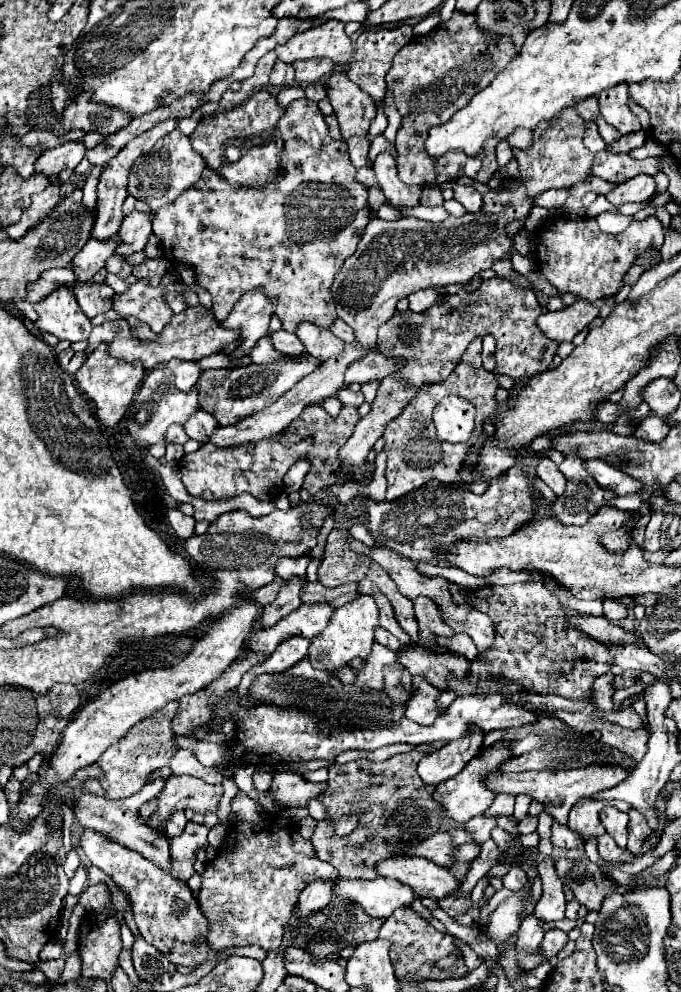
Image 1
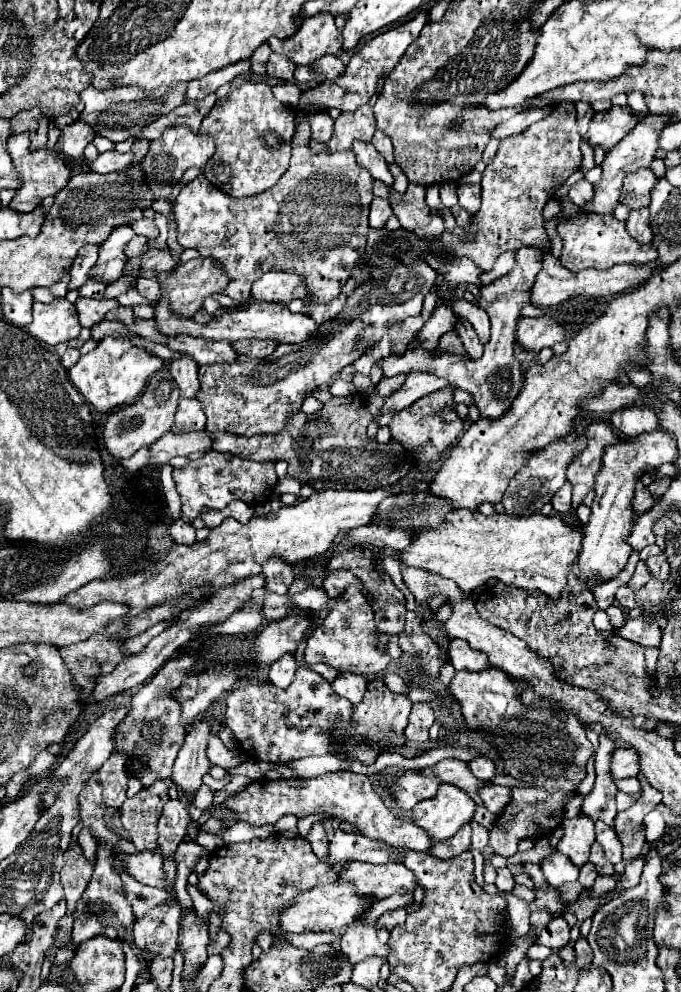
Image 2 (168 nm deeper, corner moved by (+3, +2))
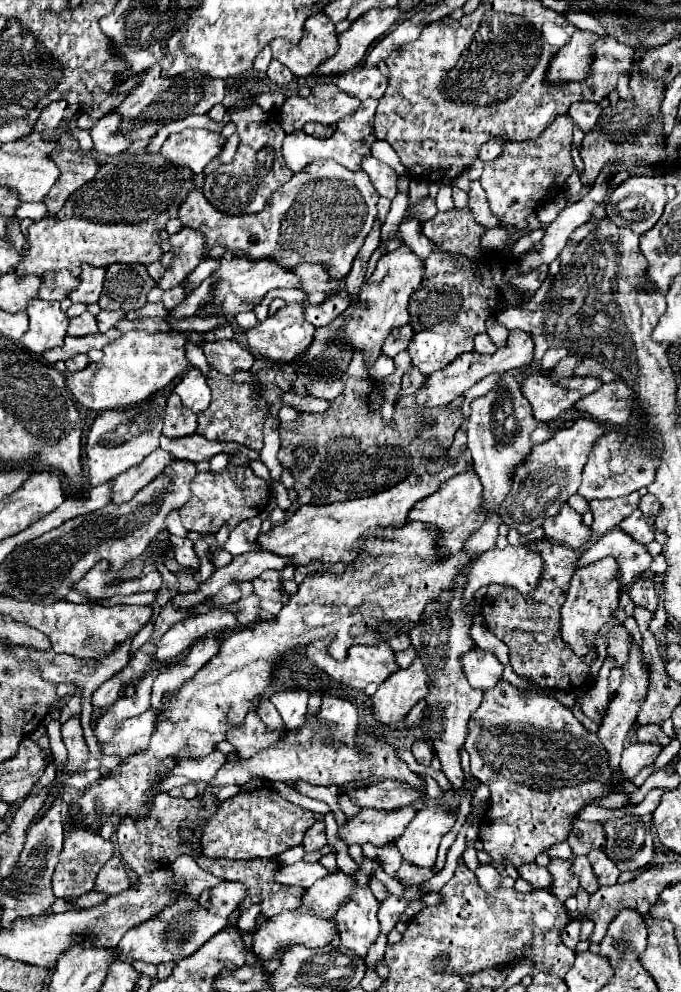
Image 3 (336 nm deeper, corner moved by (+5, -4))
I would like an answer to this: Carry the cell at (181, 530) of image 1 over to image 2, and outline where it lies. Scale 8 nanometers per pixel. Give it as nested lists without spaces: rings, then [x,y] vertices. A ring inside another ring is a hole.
[[[177,520],[171,524],[169,528],[169,534],[171,538],[177,542],[177,544],[185,544],[185,546],[191,546],[195,542],[195,528],[185,524],[183,520]]]

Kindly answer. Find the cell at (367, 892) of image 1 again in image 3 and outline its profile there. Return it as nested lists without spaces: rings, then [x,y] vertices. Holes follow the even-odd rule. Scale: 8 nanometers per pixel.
[[[283,910],[273,918],[267,918],[261,928],[253,934],[253,952],[263,958],[279,958],[281,956],[281,948],[293,946],[293,944],[303,944],[307,948],[325,948],[331,944],[331,940],[339,936],[339,928],[337,928],[337,920],[335,918],[317,918],[311,910],[309,912],[301,912],[301,910]]]

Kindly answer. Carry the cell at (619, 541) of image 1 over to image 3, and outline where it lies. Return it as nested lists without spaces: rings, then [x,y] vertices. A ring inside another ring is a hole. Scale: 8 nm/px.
[[[607,556],[599,562],[587,564],[577,568],[577,572],[571,578],[571,588],[567,592],[567,600],[561,608],[561,636],[563,640],[573,648],[577,656],[587,654],[591,648],[595,648],[595,634],[603,630],[611,614],[617,610],[619,604],[619,564],[613,556]]]

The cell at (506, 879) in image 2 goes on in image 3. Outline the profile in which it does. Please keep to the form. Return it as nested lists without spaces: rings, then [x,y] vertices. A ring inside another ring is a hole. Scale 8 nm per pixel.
[[[487,864],[487,866],[479,866],[475,870],[477,874],[477,882],[479,886],[487,892],[487,894],[495,894],[499,890],[499,884],[501,884],[501,874],[499,870],[493,866],[493,864]]]

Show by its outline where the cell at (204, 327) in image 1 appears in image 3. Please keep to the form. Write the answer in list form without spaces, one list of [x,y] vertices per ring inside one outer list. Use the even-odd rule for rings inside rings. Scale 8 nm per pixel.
[[[287,304],[279,308],[273,316],[267,316],[267,320],[259,322],[255,328],[249,328],[243,332],[249,348],[255,354],[269,360],[293,360],[311,344],[313,334],[315,334],[315,326],[305,320],[303,308],[299,304]]]

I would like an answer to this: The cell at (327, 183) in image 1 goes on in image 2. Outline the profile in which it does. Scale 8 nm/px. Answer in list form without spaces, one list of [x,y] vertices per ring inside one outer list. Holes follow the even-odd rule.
[[[295,112],[295,120],[297,130],[293,136],[291,166],[283,174],[281,182],[275,184],[275,188],[251,198],[231,198],[223,194],[223,190],[211,186],[205,176],[197,176],[181,188],[179,196],[173,202],[177,242],[183,248],[199,250],[201,256],[213,258],[223,266],[225,274],[231,278],[231,284],[225,288],[225,294],[231,296],[235,302],[247,302],[251,282],[255,282],[255,278],[259,278],[259,274],[263,274],[267,268],[279,268],[299,274],[307,286],[313,304],[331,302],[337,294],[341,294],[343,282],[347,282],[347,276],[351,276],[351,270],[367,244],[367,216],[373,200],[371,188],[375,180],[355,162],[355,154],[351,150],[319,154],[311,152],[309,114]]]

